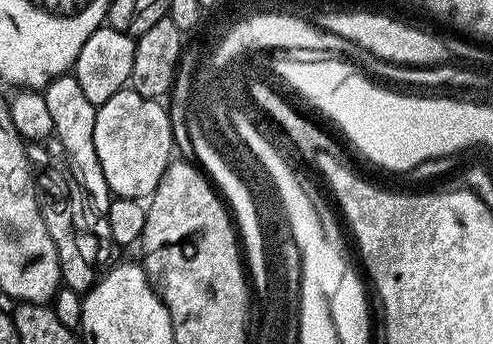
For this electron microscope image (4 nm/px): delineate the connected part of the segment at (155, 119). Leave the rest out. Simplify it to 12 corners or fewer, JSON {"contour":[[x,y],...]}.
{"contour":[[126,86],[97,107],[113,197],[151,197],[173,163],[160,100]]}

